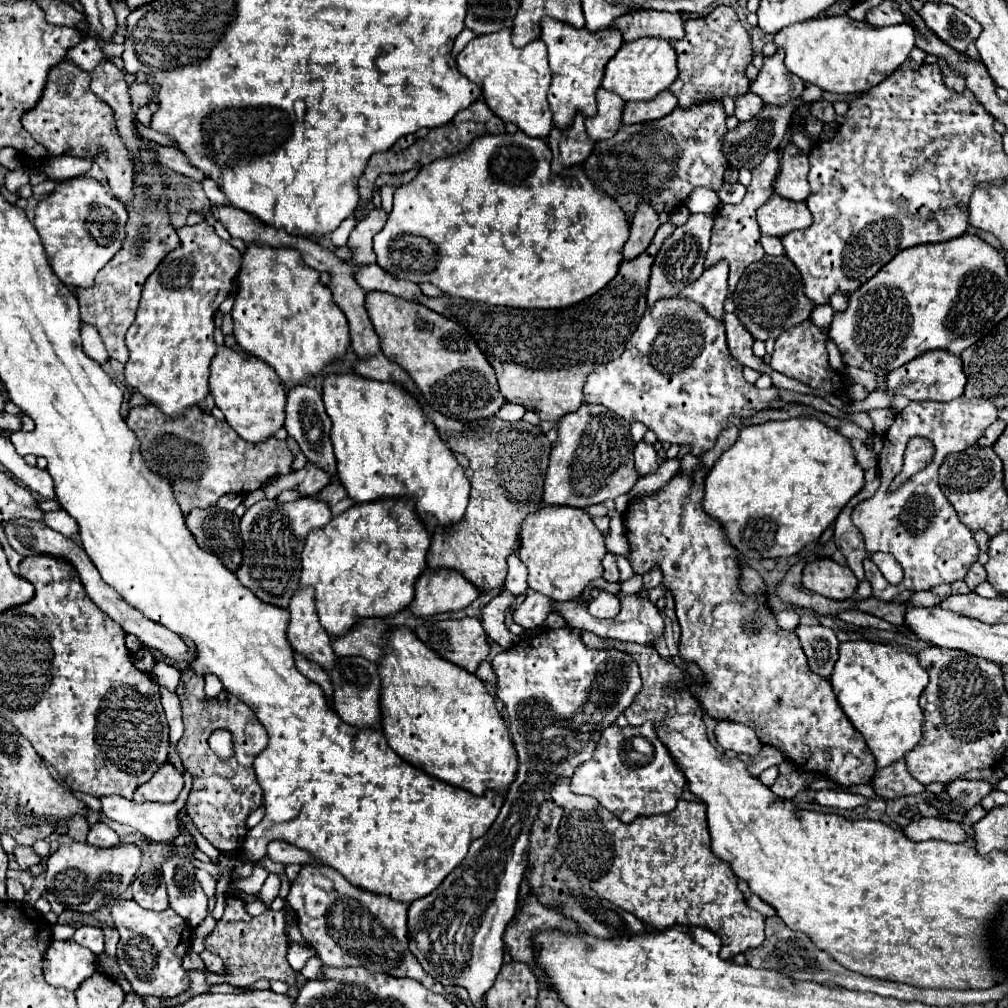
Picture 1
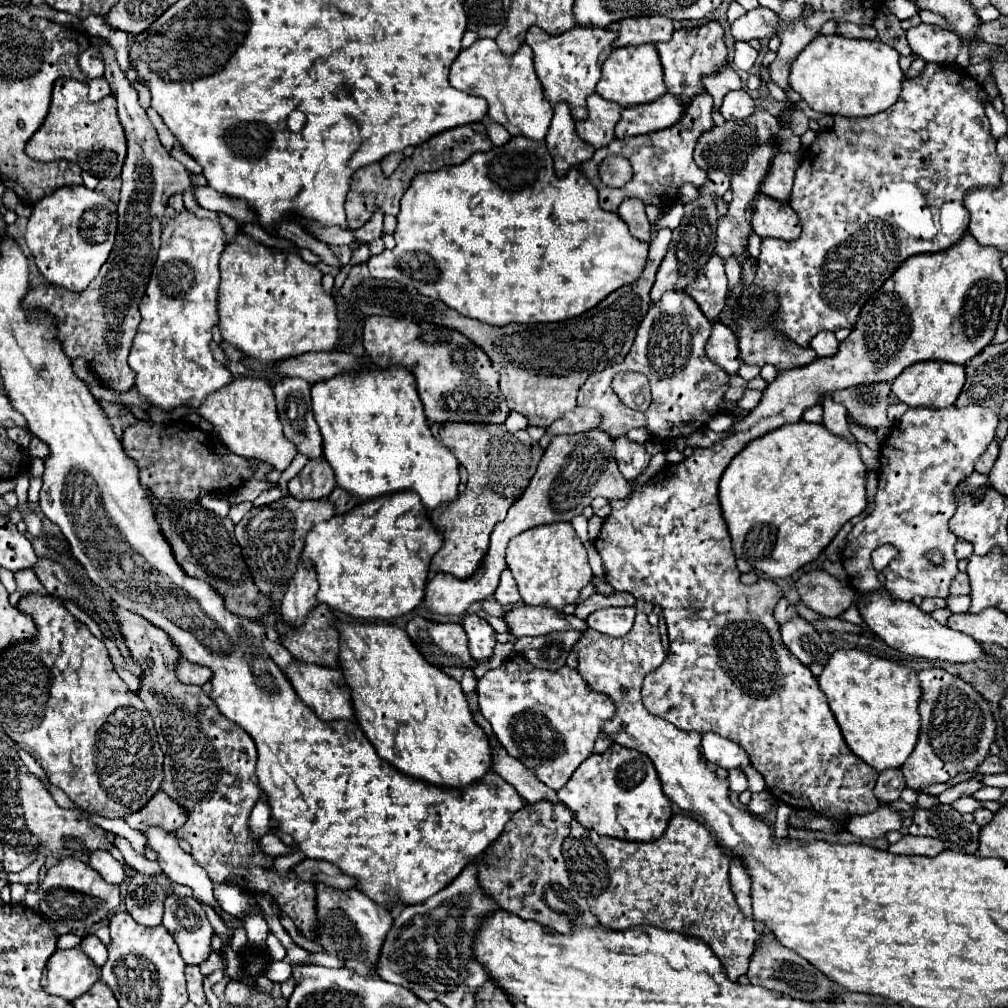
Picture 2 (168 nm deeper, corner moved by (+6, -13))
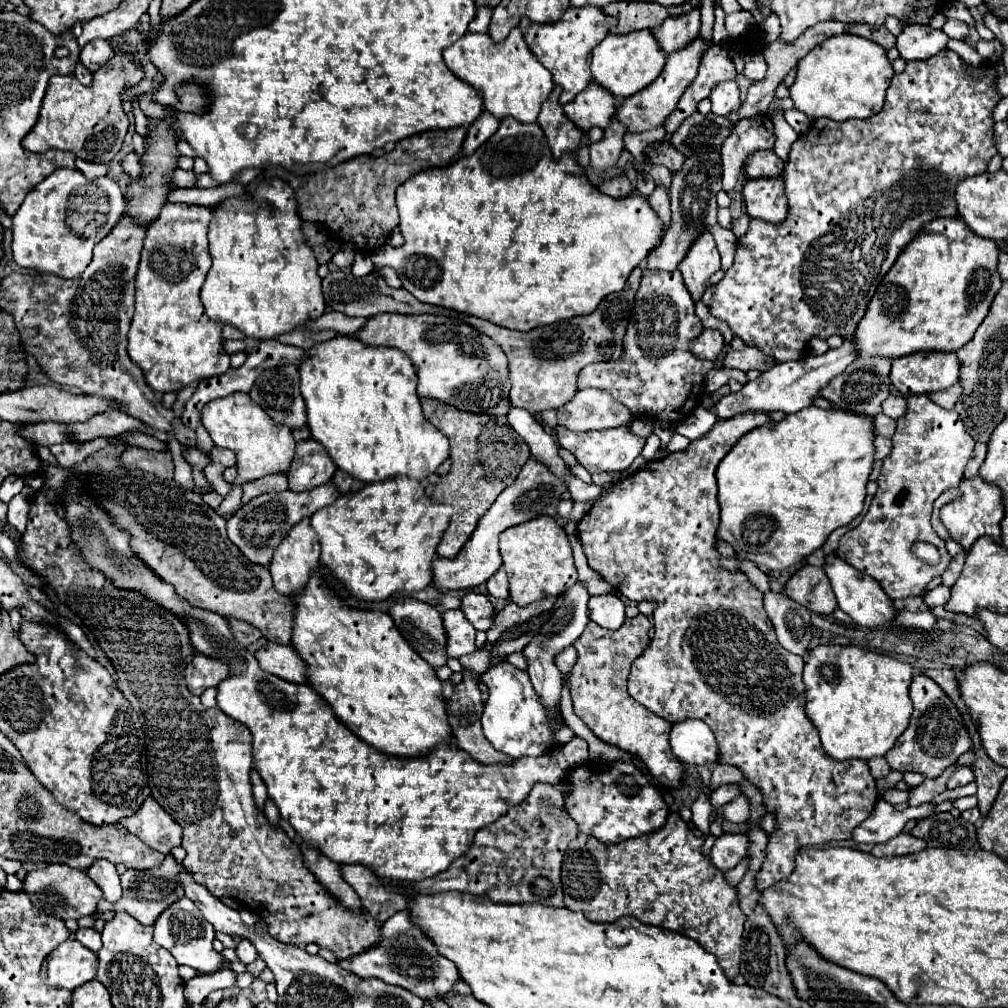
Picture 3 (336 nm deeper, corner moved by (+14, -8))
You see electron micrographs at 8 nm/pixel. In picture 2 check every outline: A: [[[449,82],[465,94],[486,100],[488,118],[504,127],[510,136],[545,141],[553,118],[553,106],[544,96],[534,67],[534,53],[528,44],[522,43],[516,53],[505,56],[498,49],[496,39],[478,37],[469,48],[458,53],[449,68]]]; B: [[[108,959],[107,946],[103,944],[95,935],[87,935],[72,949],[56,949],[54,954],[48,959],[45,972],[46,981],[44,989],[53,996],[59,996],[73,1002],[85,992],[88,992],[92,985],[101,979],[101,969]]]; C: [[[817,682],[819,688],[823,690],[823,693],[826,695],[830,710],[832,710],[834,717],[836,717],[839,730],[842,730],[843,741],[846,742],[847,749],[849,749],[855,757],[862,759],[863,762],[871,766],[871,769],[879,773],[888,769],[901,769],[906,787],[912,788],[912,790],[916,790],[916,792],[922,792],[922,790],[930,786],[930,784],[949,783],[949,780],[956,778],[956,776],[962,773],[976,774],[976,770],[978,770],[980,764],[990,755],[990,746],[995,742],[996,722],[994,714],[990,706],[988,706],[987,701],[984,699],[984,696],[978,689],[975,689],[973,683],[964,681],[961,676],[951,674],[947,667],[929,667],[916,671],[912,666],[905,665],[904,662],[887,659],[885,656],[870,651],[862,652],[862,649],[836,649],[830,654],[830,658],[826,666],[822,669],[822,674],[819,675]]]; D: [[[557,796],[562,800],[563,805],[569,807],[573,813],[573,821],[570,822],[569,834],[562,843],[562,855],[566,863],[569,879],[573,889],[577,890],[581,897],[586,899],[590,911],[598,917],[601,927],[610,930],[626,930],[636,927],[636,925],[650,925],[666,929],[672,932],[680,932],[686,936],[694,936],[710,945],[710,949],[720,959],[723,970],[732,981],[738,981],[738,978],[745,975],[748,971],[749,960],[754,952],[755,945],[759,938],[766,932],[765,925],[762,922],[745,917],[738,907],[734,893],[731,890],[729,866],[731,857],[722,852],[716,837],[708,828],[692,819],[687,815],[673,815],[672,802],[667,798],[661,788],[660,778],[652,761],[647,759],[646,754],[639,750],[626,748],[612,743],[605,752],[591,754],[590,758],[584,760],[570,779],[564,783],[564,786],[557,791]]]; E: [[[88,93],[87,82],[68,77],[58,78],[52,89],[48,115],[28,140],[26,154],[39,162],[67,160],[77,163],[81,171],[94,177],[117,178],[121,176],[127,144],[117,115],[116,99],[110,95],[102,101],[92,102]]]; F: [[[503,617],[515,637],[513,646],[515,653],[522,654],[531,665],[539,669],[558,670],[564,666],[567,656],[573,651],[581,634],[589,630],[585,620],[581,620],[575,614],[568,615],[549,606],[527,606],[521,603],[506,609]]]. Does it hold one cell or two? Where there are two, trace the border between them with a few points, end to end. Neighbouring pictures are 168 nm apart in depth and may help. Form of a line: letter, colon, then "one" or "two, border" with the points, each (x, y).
A: one
B: two, border (75, 947), (79, 948), (100, 969)
C: two, border (918, 671), (918, 737), (901, 768)
D: two, border (672, 814), (660, 837), (649, 841), (626, 840), (597, 833), (583, 826), (573, 815)
E: one
F: two, border (581, 633), (578, 630), (568, 629), (551, 631), (535, 636), (523, 635), (515, 639)

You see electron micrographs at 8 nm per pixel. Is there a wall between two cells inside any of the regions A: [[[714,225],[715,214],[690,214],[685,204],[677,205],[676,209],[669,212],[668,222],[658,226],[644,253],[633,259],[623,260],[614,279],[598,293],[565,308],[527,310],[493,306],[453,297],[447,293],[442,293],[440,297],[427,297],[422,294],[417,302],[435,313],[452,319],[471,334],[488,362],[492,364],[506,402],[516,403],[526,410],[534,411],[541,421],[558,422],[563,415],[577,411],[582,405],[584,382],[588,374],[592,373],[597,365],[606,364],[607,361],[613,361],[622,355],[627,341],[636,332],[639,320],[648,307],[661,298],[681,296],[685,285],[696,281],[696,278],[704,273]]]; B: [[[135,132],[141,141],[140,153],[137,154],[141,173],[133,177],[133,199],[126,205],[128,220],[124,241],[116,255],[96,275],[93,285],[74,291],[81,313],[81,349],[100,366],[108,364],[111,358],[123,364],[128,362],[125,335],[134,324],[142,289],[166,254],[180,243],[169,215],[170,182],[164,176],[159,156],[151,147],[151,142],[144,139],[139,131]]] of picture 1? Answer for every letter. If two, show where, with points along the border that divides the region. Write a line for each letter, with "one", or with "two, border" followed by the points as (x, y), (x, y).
A: two, border (691, 214), (671, 233), (655, 254), (650, 267), (646, 292), (646, 302), (649, 305)
B: two, border (81, 324), (86, 323), (92, 326), (99, 335), (110, 358)

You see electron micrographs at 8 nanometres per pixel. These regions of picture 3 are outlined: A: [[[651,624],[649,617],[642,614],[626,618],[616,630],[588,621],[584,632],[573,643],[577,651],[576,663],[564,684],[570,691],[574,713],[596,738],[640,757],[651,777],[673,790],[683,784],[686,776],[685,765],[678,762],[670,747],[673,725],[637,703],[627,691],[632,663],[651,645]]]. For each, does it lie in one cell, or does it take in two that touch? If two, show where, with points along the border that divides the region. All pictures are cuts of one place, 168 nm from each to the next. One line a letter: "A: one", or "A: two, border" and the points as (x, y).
A: one

